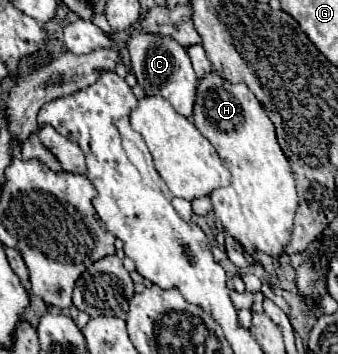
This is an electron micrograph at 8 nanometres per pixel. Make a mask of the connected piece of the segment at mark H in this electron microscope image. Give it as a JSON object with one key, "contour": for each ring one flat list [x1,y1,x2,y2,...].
{"contour":[[214,72,198,84,192,122,232,172,232,196,210,196,214,214,224,232,248,254,252,254,252,250,260,250,272,258,280,258,290,242,298,196,290,164,278,146,274,126,260,102,246,84,228,84]]}

